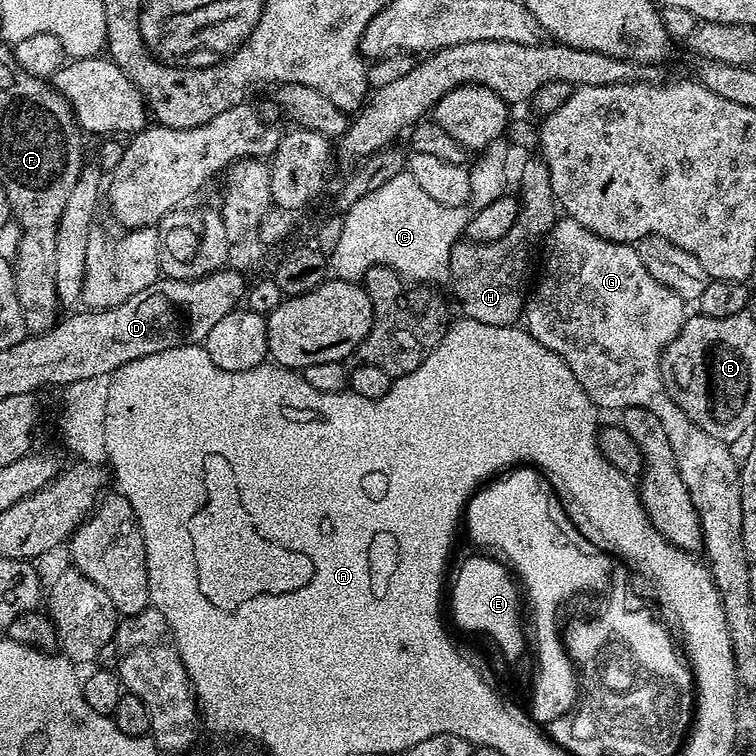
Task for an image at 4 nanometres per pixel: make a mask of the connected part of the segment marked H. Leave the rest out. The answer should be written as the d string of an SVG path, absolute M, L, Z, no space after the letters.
M533 154L528 157L520 168L518 180L520 192L517 191L518 216L510 230L492 243L474 243L472 240L462 238L454 242L450 252L450 286L463 310L463 317L468 320L485 323L490 326L513 327L523 315L524 303L530 290L532 266L536 250L543 240L551 233L558 219L558 205L550 184L549 167L543 157Z

